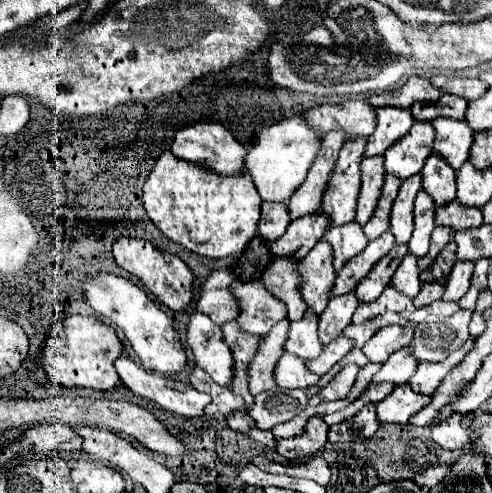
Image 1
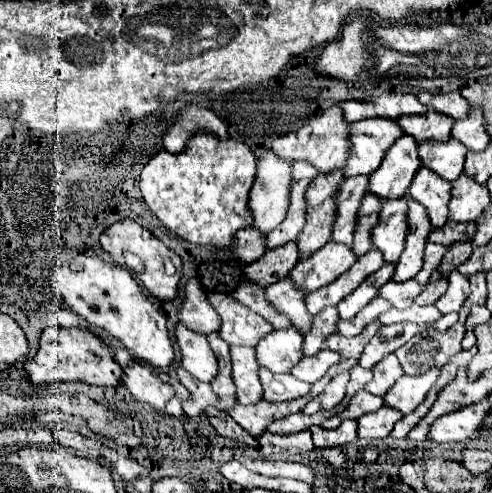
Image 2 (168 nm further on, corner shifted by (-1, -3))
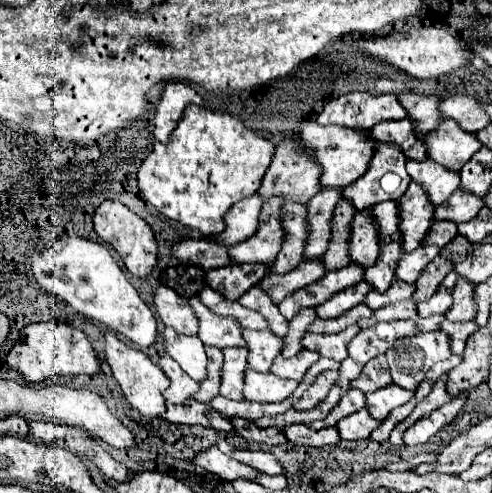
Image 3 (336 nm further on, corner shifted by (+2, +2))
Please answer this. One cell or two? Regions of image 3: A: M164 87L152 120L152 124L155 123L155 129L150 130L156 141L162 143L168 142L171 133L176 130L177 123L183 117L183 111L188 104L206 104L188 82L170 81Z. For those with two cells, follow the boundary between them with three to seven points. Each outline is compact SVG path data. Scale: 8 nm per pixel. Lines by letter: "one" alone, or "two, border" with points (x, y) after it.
A: one

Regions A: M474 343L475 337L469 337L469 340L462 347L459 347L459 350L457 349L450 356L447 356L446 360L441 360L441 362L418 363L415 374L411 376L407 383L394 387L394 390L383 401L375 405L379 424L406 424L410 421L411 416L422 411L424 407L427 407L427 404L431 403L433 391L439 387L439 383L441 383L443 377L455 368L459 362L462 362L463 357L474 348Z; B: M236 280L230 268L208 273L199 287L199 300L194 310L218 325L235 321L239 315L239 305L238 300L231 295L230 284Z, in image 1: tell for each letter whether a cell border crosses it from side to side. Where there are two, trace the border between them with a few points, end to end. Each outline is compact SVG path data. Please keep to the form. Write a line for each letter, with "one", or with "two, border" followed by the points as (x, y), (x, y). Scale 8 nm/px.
A: two, border (405, 383), (420, 394), (430, 395)
B: one

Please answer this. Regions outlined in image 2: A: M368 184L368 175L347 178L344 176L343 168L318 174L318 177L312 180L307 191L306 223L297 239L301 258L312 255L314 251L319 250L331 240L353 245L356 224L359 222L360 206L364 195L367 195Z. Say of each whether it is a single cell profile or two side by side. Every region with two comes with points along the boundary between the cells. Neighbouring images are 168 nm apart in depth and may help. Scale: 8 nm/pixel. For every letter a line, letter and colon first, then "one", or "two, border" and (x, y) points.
A: two, border (347, 178), (339, 186), (336, 196), (336, 214), (331, 239)

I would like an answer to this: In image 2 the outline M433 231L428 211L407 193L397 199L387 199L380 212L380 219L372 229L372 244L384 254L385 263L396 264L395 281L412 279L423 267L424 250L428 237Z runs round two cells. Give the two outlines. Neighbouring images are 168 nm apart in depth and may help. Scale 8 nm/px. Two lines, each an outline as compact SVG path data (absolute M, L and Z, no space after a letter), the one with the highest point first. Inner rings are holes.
M408 193L397 199L387 199L378 224L372 229L372 244L382 251L385 263L397 264L404 251L410 199Z
M411 198L408 202L408 233L405 248L397 261L392 280L406 281L419 273L423 267L424 250L431 231L433 231L432 222L426 207Z

